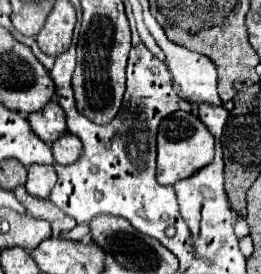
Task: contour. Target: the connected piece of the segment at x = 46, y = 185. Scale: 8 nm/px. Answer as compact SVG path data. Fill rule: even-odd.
M31 165L25 187L27 187L29 195L39 197L39 199L49 199L55 179L57 179L57 175L51 165Z

